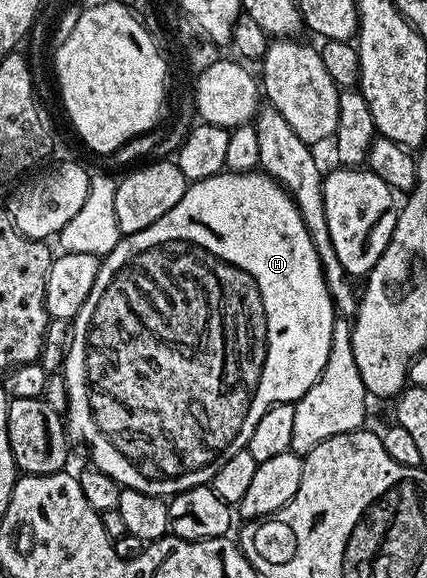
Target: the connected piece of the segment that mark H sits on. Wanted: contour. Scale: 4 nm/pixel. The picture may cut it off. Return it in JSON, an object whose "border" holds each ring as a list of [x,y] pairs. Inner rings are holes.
{"border":[[[221,172],[193,182],[166,216],[142,228],[142,232],[123,235],[120,243],[109,254],[103,255],[94,288],[90,288],[86,304],[82,304],[75,318],[71,319],[71,335],[63,351],[67,433],[77,434],[80,438],[89,434],[93,450],[91,465],[121,483],[125,490],[171,496],[195,486],[207,486],[234,452],[247,447],[250,432],[254,432],[258,420],[266,416],[270,407],[279,402],[295,404],[320,379],[330,356],[332,325],[337,321],[338,315],[332,307],[332,297],[326,288],[314,240],[306,230],[294,200],[273,178],[263,172]],[[264,326],[268,329],[268,351],[264,351]]]}

